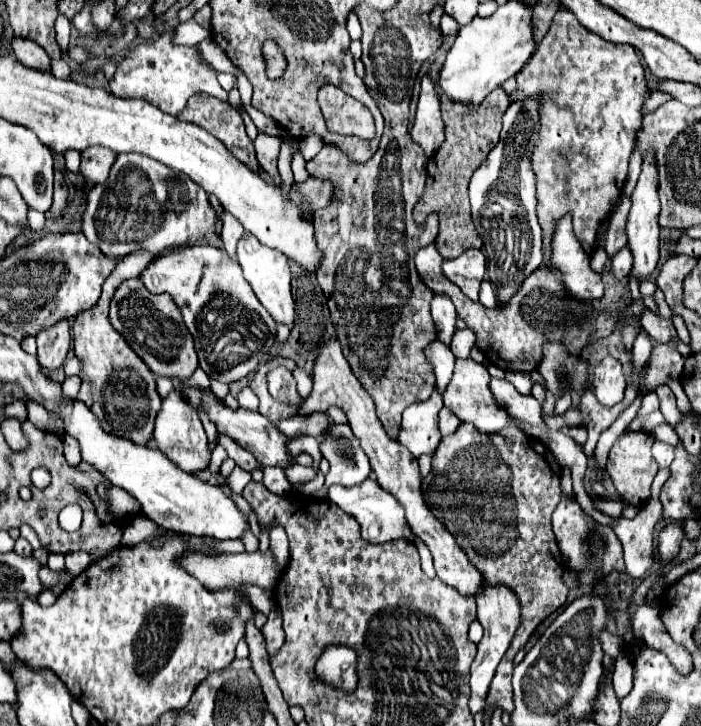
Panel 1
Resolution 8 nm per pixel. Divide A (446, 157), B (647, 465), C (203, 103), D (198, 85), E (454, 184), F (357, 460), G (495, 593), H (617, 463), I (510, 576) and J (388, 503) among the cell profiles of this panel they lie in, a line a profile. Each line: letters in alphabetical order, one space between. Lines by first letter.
A E
B H
C
D
F
G
I
J

